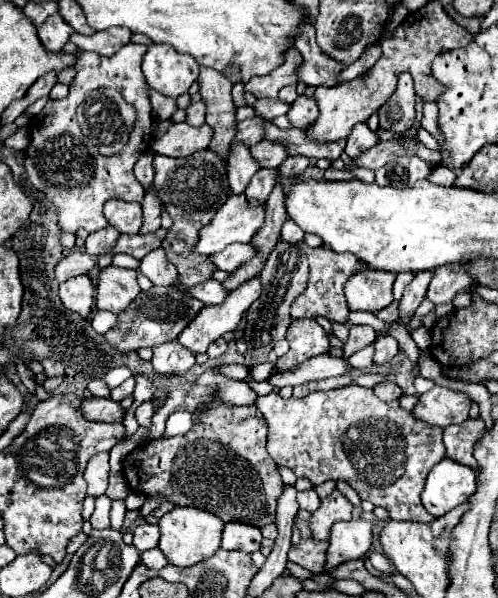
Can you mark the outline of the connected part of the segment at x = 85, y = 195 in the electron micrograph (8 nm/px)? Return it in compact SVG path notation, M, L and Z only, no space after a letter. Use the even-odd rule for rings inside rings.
M130 42L116 52L116 58L98 56L94 52L82 52L78 56L76 76L70 84L70 94L64 100L48 100L44 110L30 122L32 140L24 162L26 174L36 190L50 196L50 202L58 208L58 226L66 232L76 232L80 228L88 232L102 230L108 226L108 220L102 214L102 206L108 200L118 198L126 202L140 202L144 196L144 188L134 176L134 164L138 156L146 150L146 136L148 142L152 140L152 104L148 96L148 84L142 76L142 58L146 50L148 50L146 46ZM114 72L116 72L116 90L120 90L120 94L130 104L136 106L138 124L124 152L106 158L98 154L94 144L90 144L90 140L86 140L86 136L82 134L76 120L76 108L88 98L92 90L110 84Z

